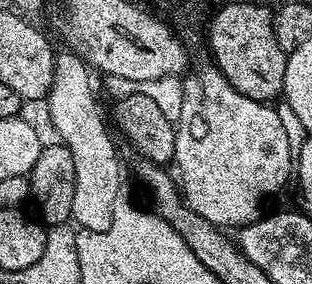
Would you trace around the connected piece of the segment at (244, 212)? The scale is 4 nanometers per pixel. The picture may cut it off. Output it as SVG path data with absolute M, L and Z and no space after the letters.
M233 87L233 95L229 95L229 115L217 115L217 111L209 111L209 115L189 115L189 123L185 127L176 127L177 136L175 137L175 153L173 154L173 163L177 167L176 174L179 176L179 190L185 200L185 206L189 207L199 217L217 224L222 229L240 228L242 225L252 223L254 219L262 214L261 206L265 199L269 199L285 182L291 179L291 151L289 155L289 131L285 128L285 123L281 120L279 112L269 103L260 103L251 97L243 97L239 89Z

